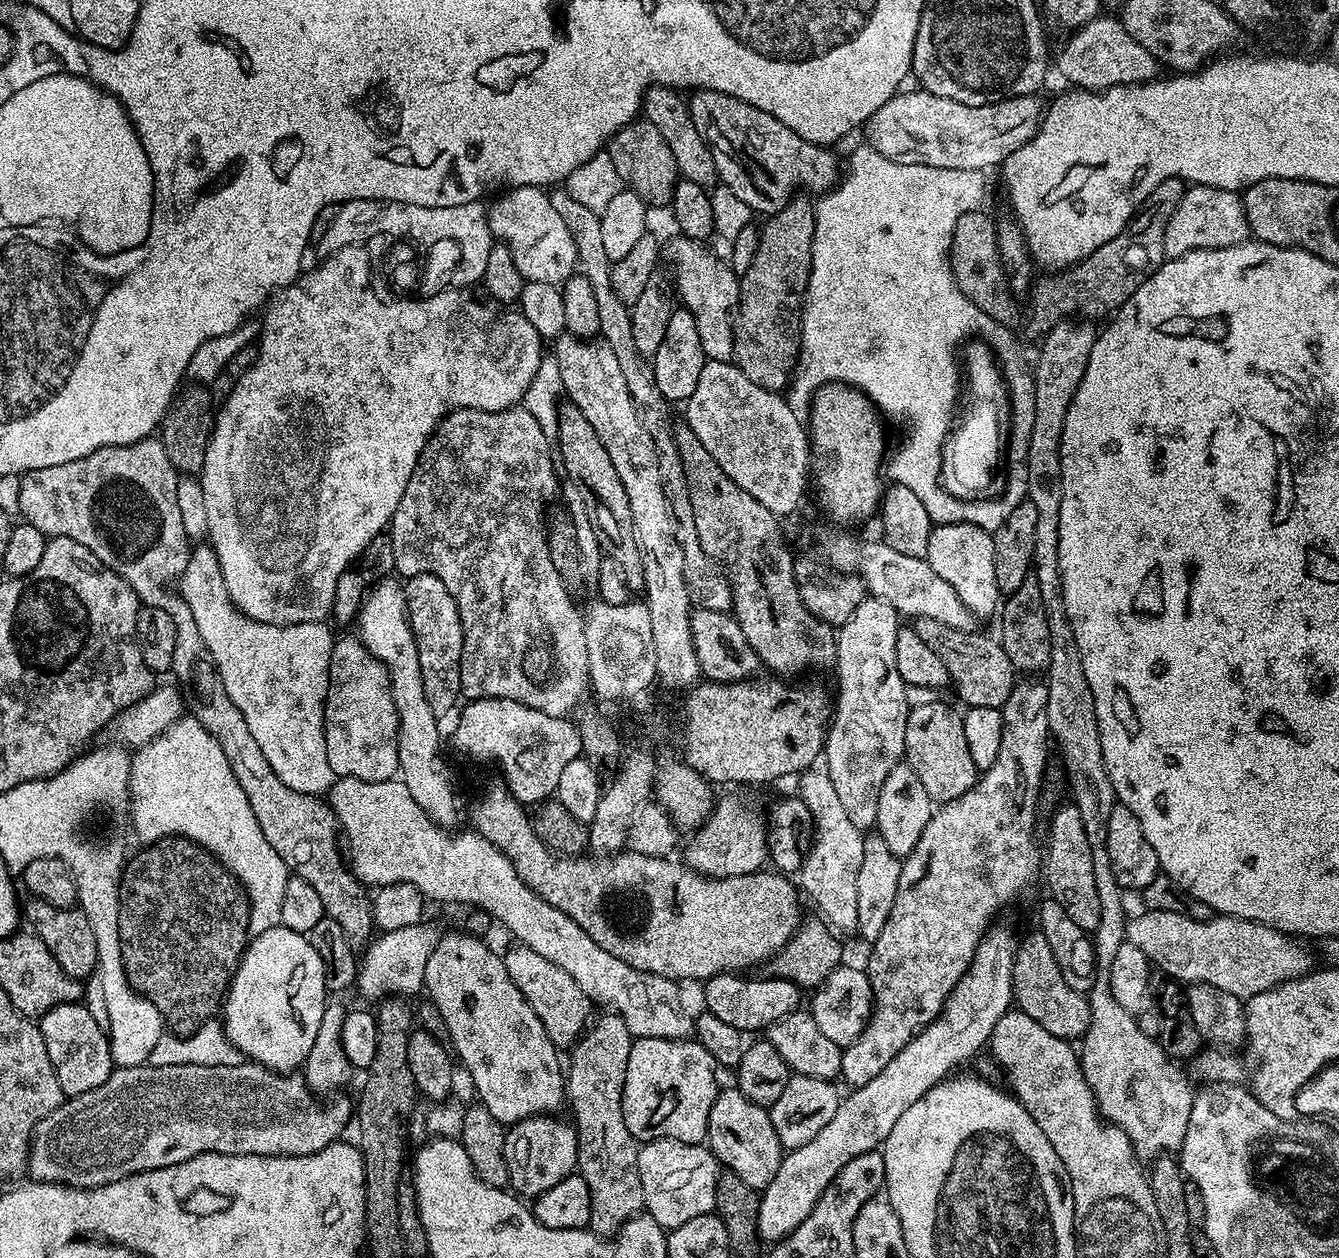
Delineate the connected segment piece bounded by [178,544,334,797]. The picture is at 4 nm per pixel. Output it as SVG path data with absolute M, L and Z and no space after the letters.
M206 544L191 551L178 591L190 606L230 702L242 710L242 718L246 718L246 726L250 726L250 734L258 741L273 773L290 790L314 797L327 793L334 783L330 763L326 762L324 733L324 703L334 643L327 623L260 623L239 612L226 590L216 553Z

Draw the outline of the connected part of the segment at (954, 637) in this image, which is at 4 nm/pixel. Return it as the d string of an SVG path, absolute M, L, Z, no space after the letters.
M934 618L919 621L918 631L930 649L937 652L949 672L951 687L965 700L968 708L990 706L1003 709L1006 698L1010 698L1012 687L1018 682L1018 673L1013 668L1006 654L1004 645L999 639L983 636L980 630L963 632L954 630L942 622L934 622Z

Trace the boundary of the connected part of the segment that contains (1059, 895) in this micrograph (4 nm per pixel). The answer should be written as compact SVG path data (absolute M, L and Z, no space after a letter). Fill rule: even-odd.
M1067 802L1056 812L1056 817L1052 820L1052 826L1049 828L1048 832L1048 848L1046 844L1046 868L1048 864L1048 888L1050 891L1051 899L1058 902L1058 906L1062 906L1062 910L1066 910L1066 914L1070 914L1071 920L1077 924L1077 926L1082 926L1082 930L1086 933L1095 933L1096 927L1098 926L1098 917L1102 914L1102 906L1098 902L1098 886L1094 882L1094 854L1090 850L1090 842L1086 842L1086 829L1082 826L1082 818L1078 814L1078 806L1075 802Z

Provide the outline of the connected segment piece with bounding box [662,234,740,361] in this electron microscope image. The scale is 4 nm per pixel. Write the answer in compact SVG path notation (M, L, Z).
M679 234L673 237L669 244L663 245L662 256L663 259L664 256L668 259L668 264L672 267L671 279L674 281L675 295L679 303L690 314L694 314L694 326L698 326L698 338L702 338L705 357L708 360L731 361L735 318L740 306L740 276L732 271L727 259L719 260L701 241Z

